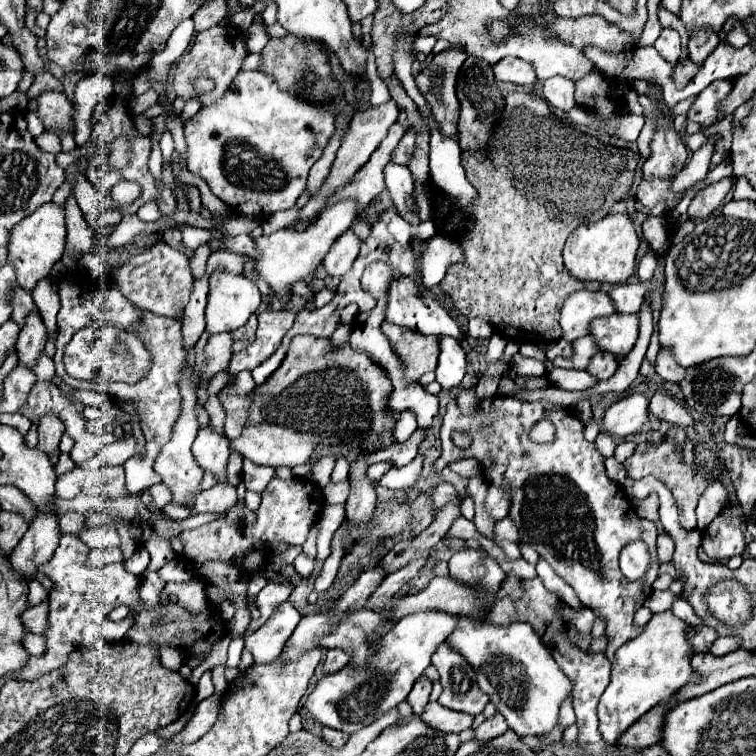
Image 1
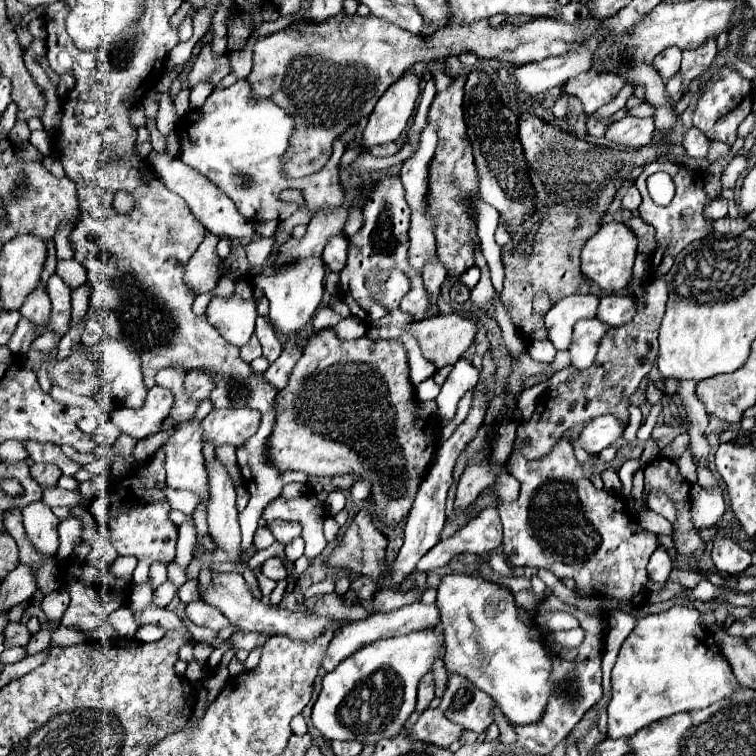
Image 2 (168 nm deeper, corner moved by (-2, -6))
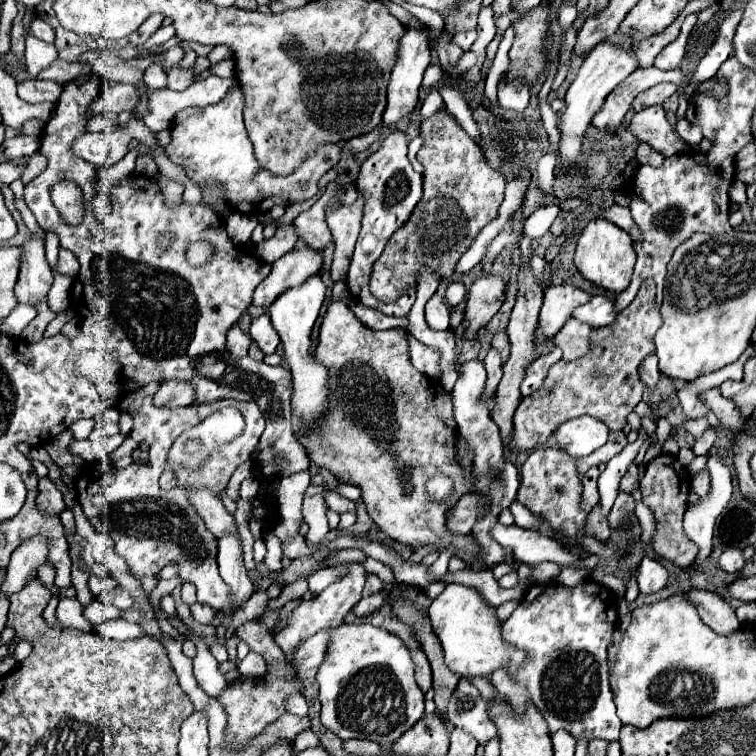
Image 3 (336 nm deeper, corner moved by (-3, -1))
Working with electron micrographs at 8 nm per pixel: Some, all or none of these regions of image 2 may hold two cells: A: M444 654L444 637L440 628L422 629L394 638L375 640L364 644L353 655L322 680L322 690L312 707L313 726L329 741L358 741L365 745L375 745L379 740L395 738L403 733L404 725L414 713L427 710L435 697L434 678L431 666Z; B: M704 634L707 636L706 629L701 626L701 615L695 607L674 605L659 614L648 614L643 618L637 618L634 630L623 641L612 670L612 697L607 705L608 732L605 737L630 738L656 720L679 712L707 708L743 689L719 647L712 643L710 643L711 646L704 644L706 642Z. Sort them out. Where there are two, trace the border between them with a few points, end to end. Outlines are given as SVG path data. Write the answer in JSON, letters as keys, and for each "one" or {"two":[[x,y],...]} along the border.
{"A":{"two":[[430,672],[428,671],[417,683],[415,709]]},"B":"one"}

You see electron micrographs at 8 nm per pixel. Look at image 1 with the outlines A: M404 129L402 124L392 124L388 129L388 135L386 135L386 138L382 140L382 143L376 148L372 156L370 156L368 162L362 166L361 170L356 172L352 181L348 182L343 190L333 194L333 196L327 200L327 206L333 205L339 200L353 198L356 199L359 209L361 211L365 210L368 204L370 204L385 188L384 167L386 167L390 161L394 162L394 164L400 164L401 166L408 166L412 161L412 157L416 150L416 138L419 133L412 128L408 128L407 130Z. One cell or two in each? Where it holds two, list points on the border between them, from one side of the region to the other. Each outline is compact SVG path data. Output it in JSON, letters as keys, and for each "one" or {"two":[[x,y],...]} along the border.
{"A":{"two":[[407,130],[391,153],[391,160]]}}

